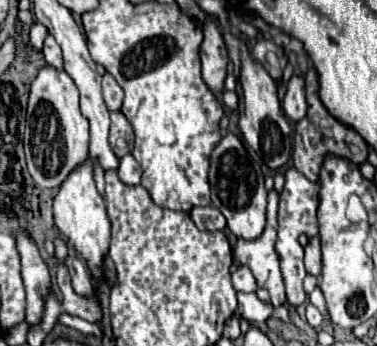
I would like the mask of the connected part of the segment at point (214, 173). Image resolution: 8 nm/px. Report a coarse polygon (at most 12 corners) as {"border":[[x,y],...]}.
{"border":[[235,133],[209,157],[211,205],[235,237],[257,239],[267,191]]}

